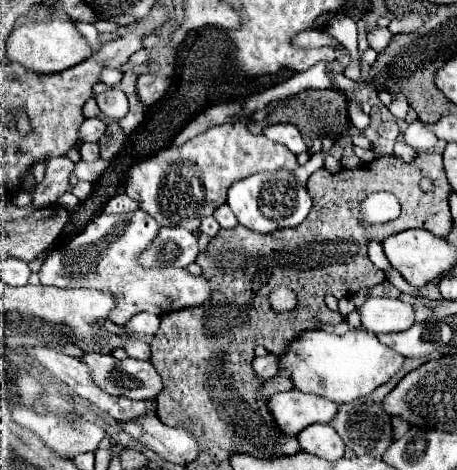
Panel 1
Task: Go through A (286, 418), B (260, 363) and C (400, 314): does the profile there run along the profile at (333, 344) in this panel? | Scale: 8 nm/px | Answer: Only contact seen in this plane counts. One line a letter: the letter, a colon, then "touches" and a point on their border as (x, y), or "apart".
A: touches (316, 395)
B: touches (277, 363)
C: touches (369, 330)

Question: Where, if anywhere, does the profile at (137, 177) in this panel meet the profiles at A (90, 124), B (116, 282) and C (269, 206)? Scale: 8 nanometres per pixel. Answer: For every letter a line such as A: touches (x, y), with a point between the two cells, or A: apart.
A: apart
B: touches (151, 216)
C: touches (262, 171)

